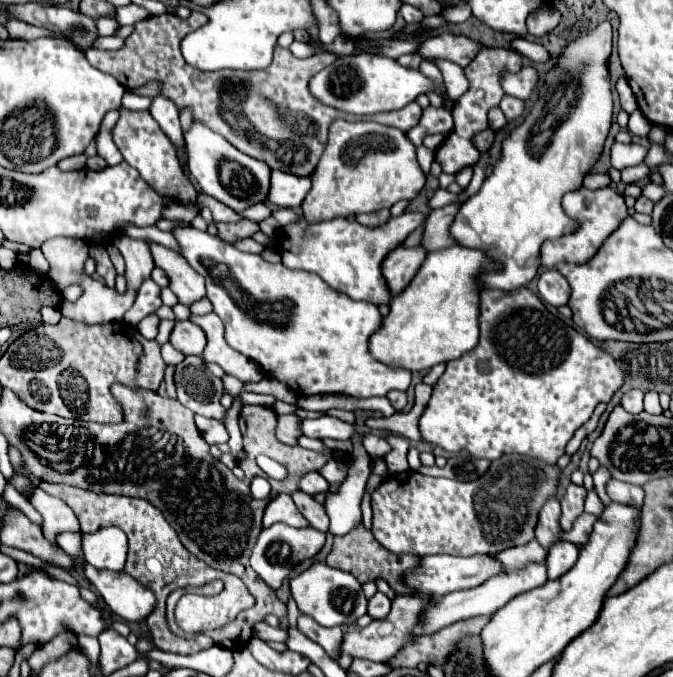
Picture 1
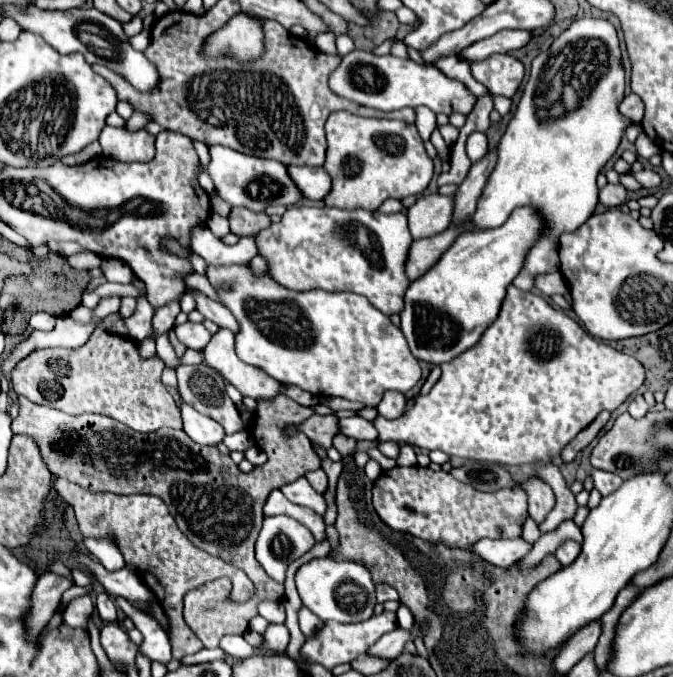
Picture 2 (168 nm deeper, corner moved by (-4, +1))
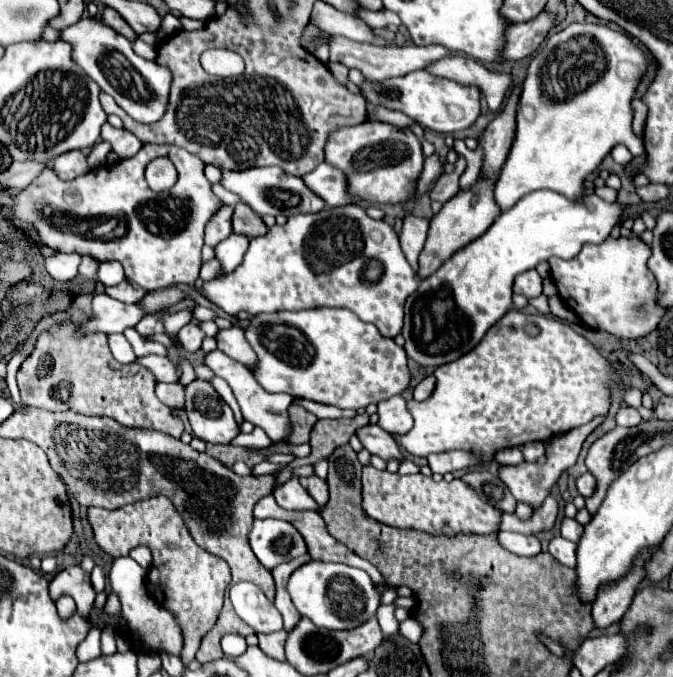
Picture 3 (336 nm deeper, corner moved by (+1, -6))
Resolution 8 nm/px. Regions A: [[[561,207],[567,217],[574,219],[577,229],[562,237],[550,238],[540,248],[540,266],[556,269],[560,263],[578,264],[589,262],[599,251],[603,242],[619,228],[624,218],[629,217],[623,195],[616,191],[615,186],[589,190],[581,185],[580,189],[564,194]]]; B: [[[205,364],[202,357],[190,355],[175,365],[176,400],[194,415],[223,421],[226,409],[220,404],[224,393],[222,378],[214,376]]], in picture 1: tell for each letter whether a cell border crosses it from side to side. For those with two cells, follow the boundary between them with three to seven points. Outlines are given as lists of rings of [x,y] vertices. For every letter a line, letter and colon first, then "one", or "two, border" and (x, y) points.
A: one
B: one

